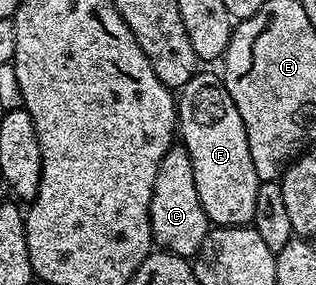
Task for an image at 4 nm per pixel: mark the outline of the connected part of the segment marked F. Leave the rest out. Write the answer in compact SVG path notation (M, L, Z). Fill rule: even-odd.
M197 71L179 90L178 137L194 163L194 187L198 187L198 199L202 199L209 222L216 227L252 225L261 179L250 159L242 115L217 74Z

